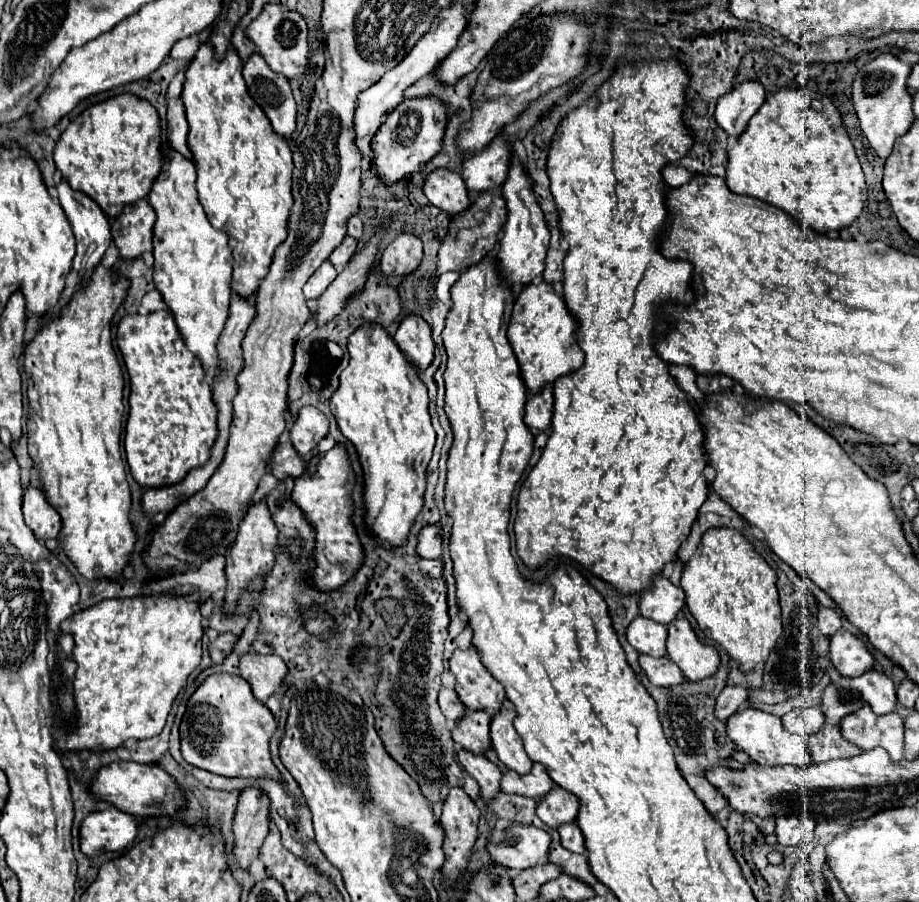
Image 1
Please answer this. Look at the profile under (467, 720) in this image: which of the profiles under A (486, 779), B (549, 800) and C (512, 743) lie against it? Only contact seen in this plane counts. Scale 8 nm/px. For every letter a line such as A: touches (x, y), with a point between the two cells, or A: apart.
A: touches (470, 751)
B: apart
C: touches (489, 731)

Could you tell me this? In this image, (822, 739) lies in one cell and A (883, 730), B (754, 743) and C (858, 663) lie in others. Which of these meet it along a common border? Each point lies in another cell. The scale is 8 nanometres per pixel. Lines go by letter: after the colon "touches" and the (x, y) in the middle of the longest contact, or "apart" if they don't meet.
A: touches (847, 740)
B: touches (809, 751)
C: apart

